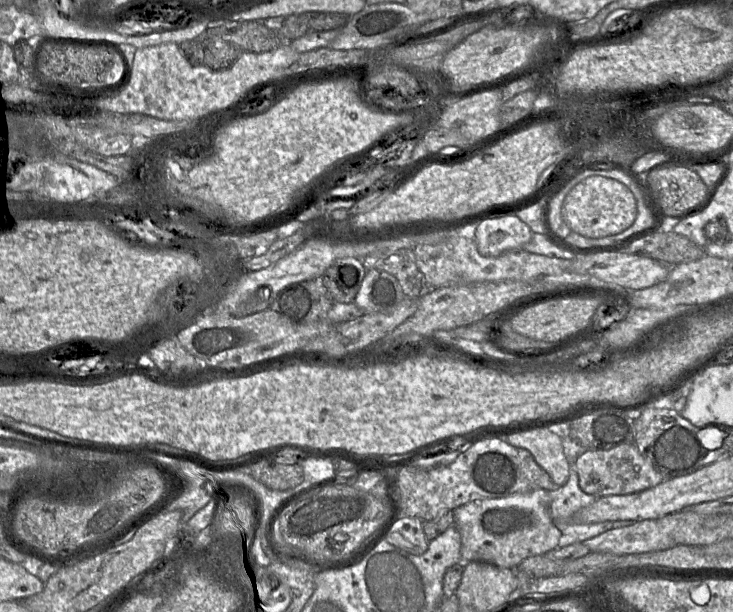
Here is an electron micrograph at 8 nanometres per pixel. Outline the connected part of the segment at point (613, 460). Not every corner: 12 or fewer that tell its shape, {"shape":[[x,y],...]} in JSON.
{"shape":[[562,438],[581,490],[626,495],[664,479],[634,443],[589,450]]}

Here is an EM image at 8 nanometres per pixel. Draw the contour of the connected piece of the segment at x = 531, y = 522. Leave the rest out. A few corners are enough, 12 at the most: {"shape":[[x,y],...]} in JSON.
{"shape":[[549,491],[453,510],[463,562],[511,569],[559,545]]}

